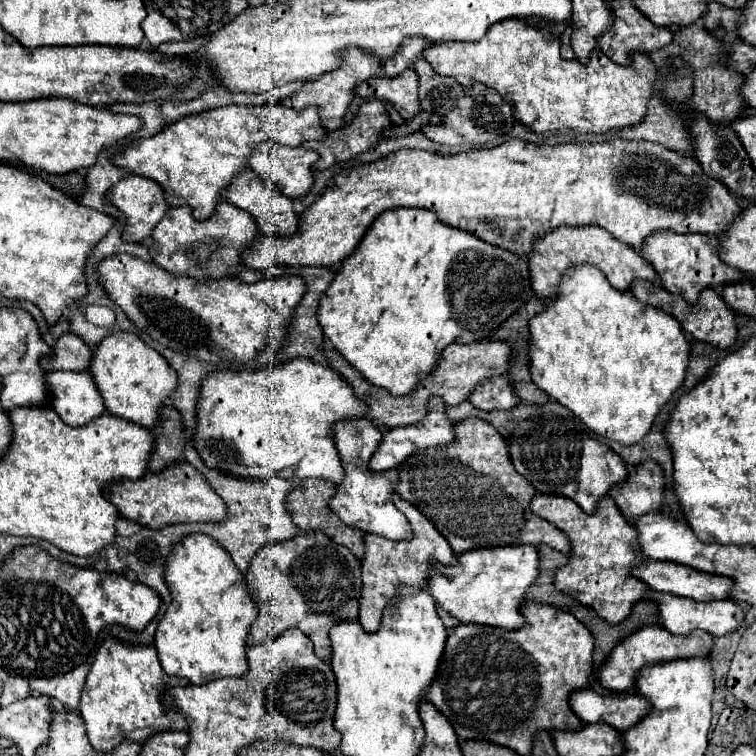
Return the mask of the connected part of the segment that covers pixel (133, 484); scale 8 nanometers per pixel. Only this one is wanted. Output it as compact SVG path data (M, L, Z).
M178 461L162 473L144 473L144 477L130 481L118 481L106 489L108 501L118 509L120 517L136 521L138 525L160 529L170 523L194 523L194 521L224 521L226 505L204 481L204 477L186 461Z

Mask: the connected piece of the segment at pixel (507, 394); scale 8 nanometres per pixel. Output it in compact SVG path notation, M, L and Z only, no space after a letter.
M506 375L488 377L480 385L476 385L468 401L482 411L506 411L518 405L518 397L510 387L510 381L506 379Z

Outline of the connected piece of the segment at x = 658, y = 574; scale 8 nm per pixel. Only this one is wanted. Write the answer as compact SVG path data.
M646 559L634 575L646 581L654 591L666 591L680 597L690 597L694 601L716 601L728 599L728 589L732 581L722 575L710 575L686 565L670 561L650 561Z

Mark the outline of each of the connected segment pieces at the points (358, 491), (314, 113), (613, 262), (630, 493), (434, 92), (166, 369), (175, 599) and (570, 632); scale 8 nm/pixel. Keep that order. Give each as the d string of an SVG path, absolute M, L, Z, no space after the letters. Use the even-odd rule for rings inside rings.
M350 417L334 425L334 445L344 467L344 481L336 485L336 495L330 499L330 509L350 527L358 527L366 533L378 533L392 541L406 541L410 537L410 525L390 499L394 493L394 483L398 481L398 471L374 473L368 469L368 461L376 451L380 439L380 429L368 419Z
M228 105L202 113L182 117L168 123L160 133L132 143L126 151L116 155L114 165L156 181L164 189L168 205L188 205L194 219L208 219L216 203L222 201L222 189L230 185L230 177L248 167L248 157L266 139L288 147L298 147L304 141L320 141L326 131L320 129L318 109L308 107L294 111L284 105Z
M590 225L586 229L556 229L554 233L546 233L546 237L538 237L538 241L534 241L534 253L528 253L530 283L532 283L534 293L540 299L554 297L562 273L570 265L578 265L578 263L596 265L606 275L610 285L618 291L628 291L628 287L634 279L646 279L646 281L656 279L654 267L638 251L634 251L628 245L622 245L618 239L610 237L610 233L606 233L606 229L598 229L598 227Z
M642 461L638 469L628 471L622 485L610 489L610 497L628 521L650 511L662 511L664 477L660 465L656 461Z
M426 59L414 61L414 71L420 77L420 89L418 89L420 107L428 113L446 115L454 105L456 97L462 97L464 93L464 87L456 79L434 73Z
M118 331L102 339L100 345L92 351L92 361L88 373L92 375L98 393L104 399L106 411L122 419L134 421L140 427L152 429L158 423L158 407L164 399L170 397L178 377L174 369L164 361L164 357L146 345L136 333Z
M204 533L186 535L176 543L166 559L164 579L172 603L156 627L154 647L162 669L168 675L186 677L194 685L204 685L218 677L240 677L248 671L246 639L248 627L258 615L248 595L244 575L230 555Z
M524 601L522 615L526 625L514 631L490 625L458 623L446 637L446 653L442 653L438 677L434 677L434 685L430 685L426 691L426 699L450 721L458 739L492 741L520 755L530 755L532 735L536 731L576 731L582 727L582 721L568 705L568 697L572 691L590 685L594 639L592 633L574 615L552 605Z

